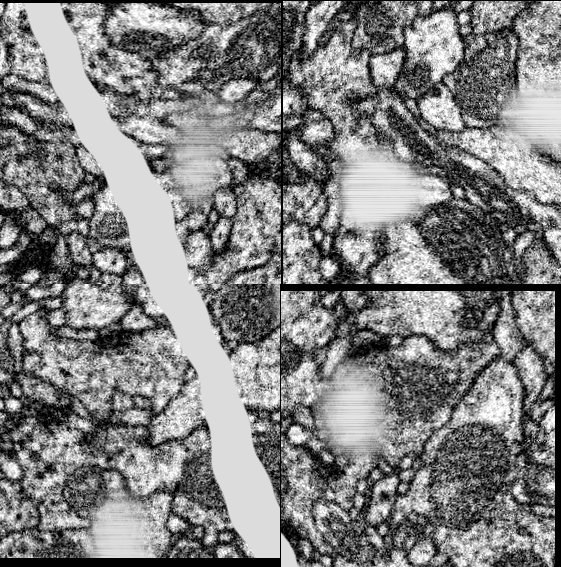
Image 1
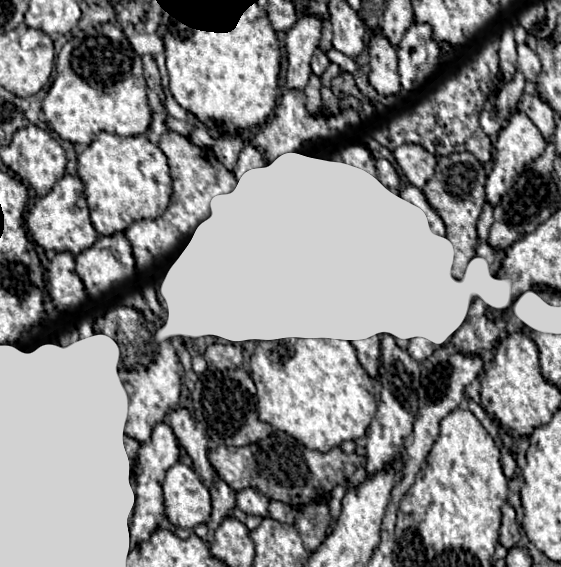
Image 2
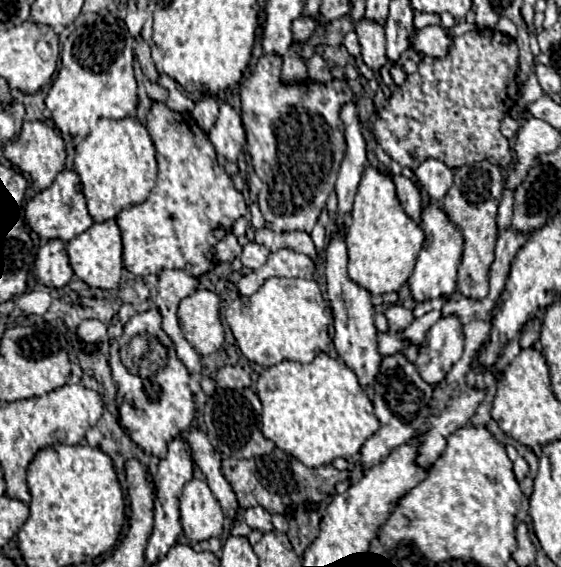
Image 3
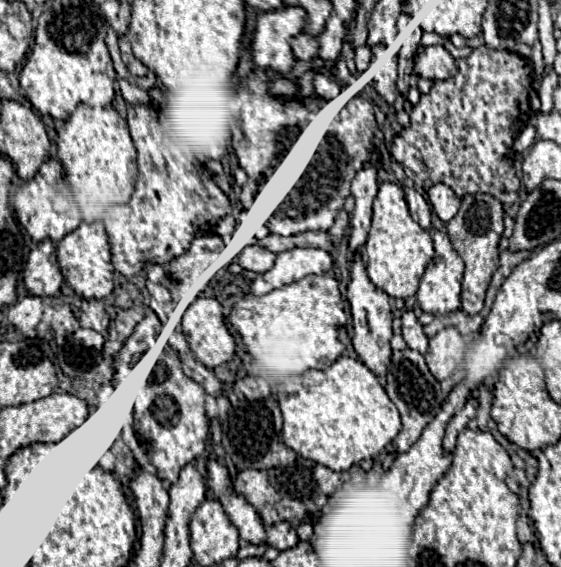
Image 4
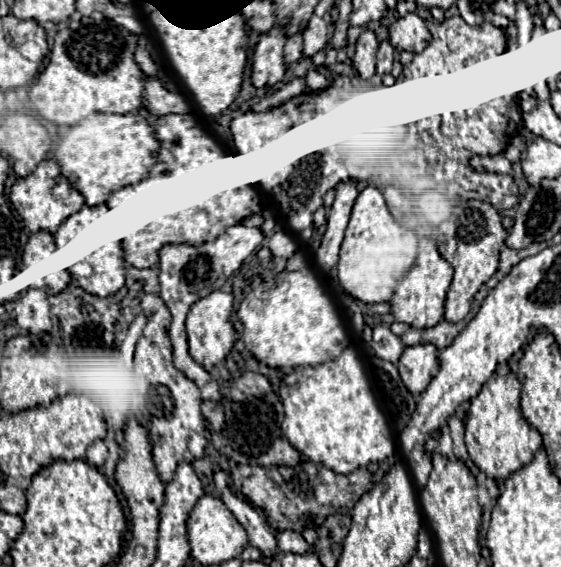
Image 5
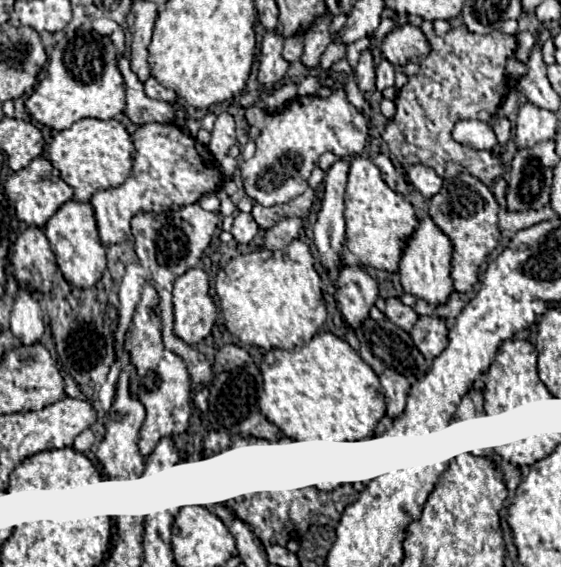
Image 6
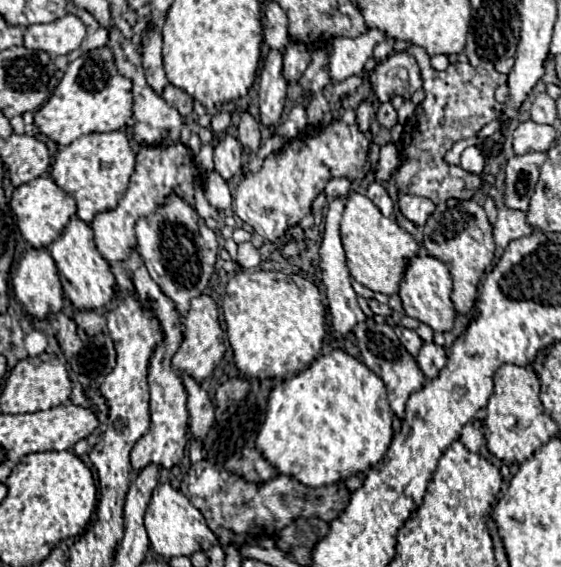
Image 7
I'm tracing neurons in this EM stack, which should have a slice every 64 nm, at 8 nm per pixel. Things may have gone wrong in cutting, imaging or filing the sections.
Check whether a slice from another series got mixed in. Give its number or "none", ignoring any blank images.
1

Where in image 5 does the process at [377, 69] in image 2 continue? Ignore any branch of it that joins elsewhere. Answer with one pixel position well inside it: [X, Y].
[366, 56]

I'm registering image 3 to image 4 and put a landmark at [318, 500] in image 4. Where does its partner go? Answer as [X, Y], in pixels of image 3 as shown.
[292, 495]

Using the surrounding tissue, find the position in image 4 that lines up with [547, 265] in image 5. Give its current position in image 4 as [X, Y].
[550, 261]

